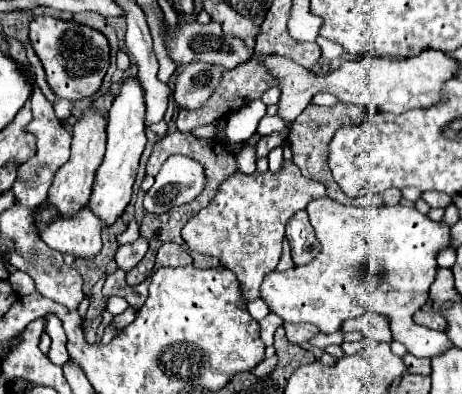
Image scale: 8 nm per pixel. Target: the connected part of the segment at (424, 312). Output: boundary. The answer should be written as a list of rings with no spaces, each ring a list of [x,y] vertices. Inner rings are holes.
[[[424,307],[420,311],[416,311],[414,315],[414,321],[418,325],[424,325],[428,329],[436,329],[436,331],[444,331],[446,329],[446,319],[442,315],[438,315],[434,309],[430,307]]]

